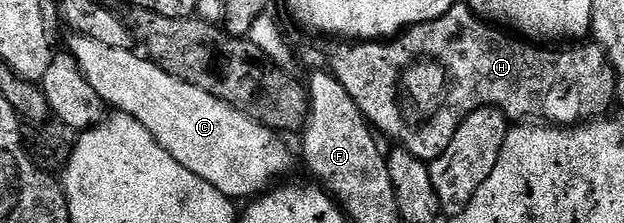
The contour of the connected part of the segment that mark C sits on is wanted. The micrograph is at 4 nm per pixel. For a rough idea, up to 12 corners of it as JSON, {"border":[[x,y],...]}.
{"border":[[76,34],[99,98],[230,200],[292,170],[278,133]]}

